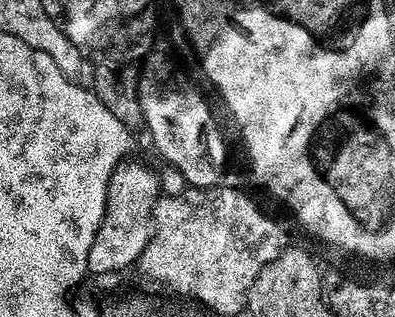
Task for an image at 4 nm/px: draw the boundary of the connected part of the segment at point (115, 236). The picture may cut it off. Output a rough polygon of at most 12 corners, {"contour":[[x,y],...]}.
{"contour":[[146,165],[108,179],[89,273],[131,264],[162,195]]}

